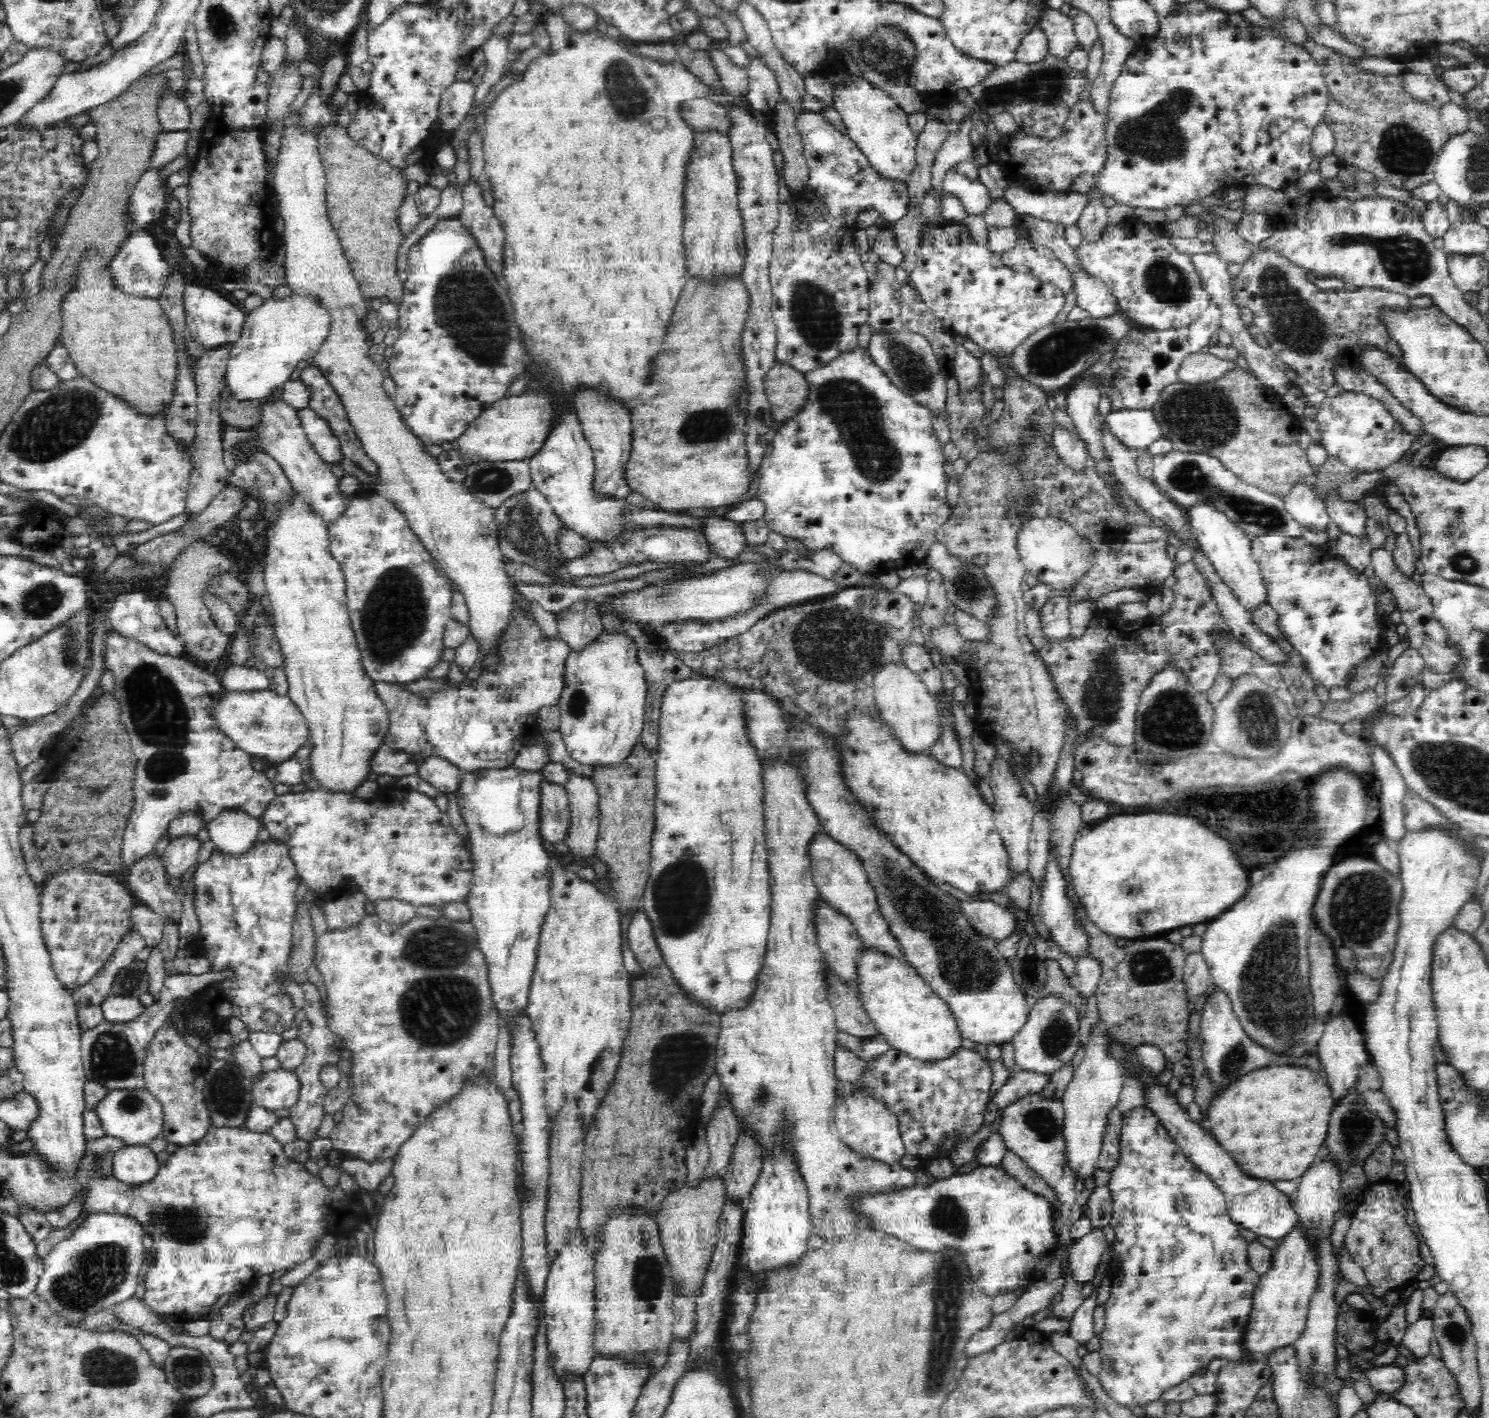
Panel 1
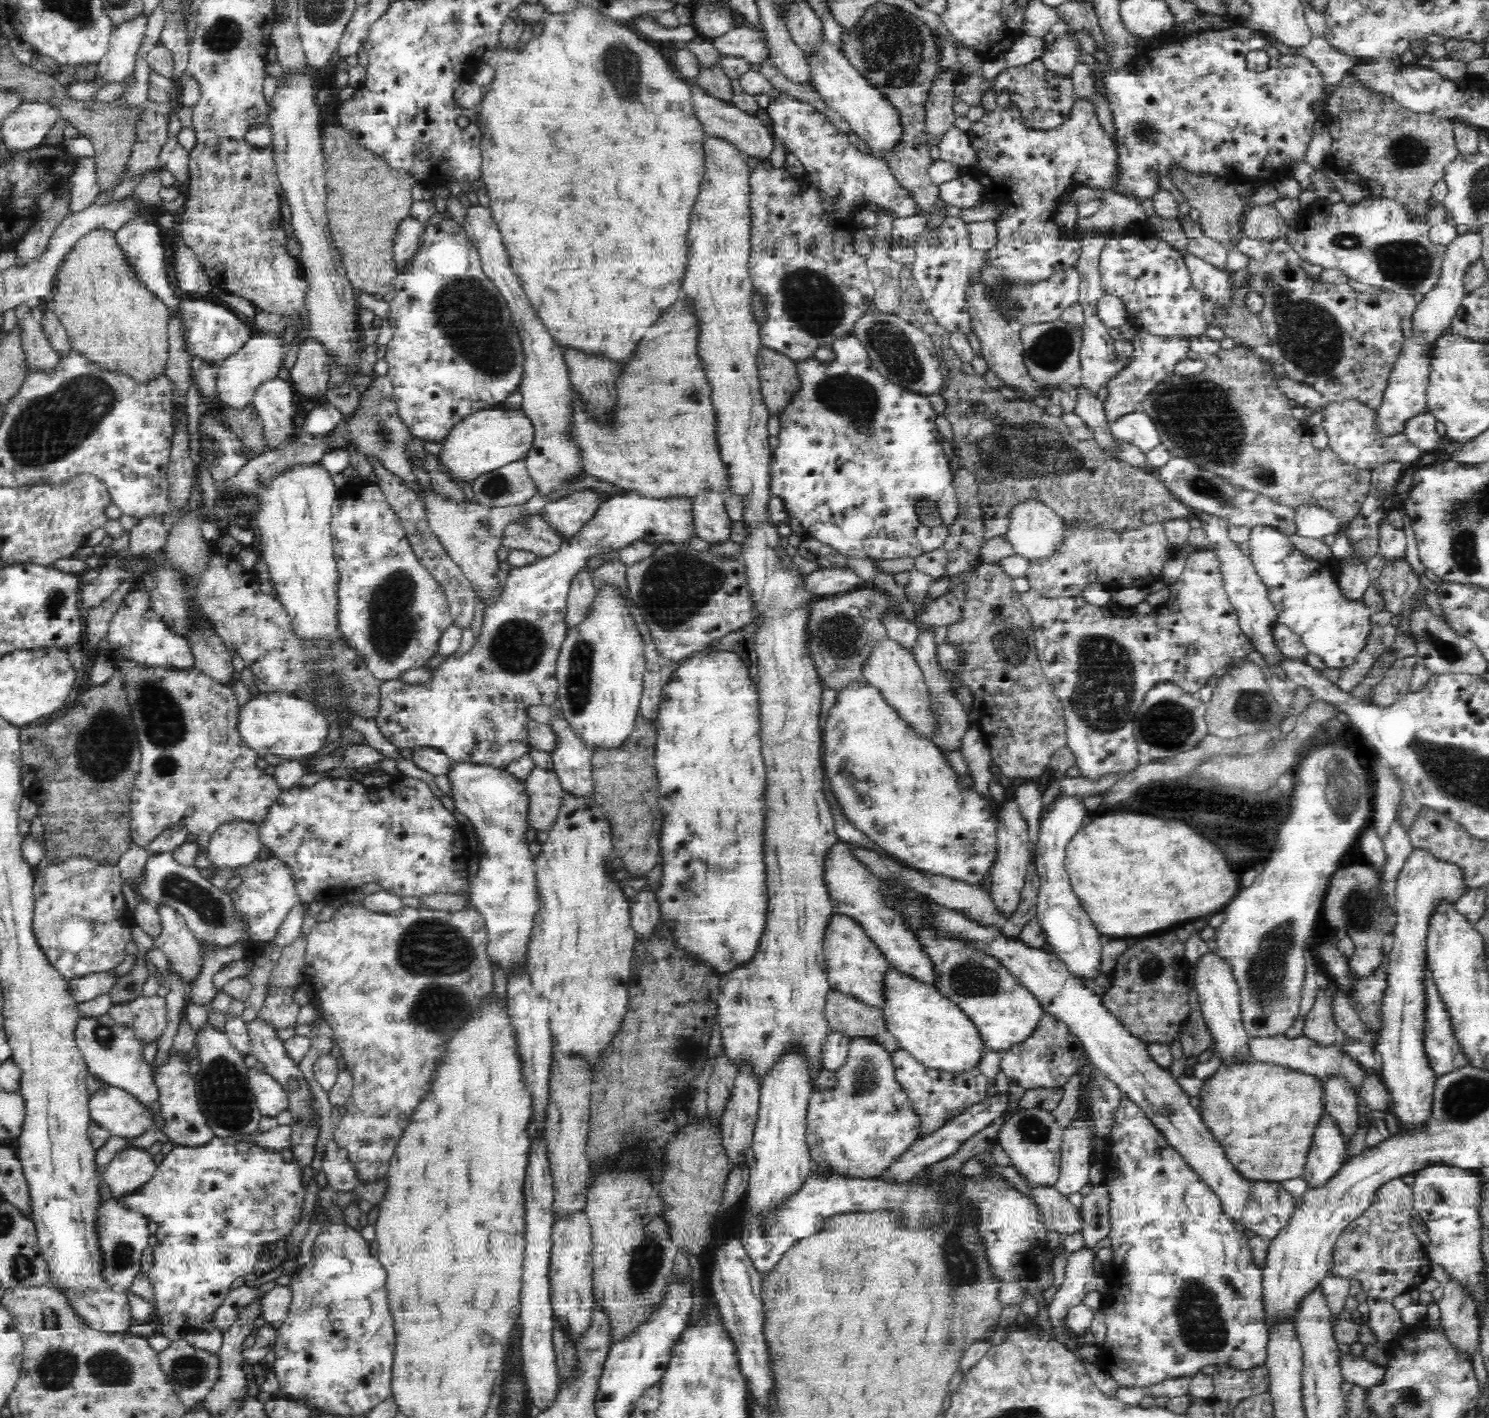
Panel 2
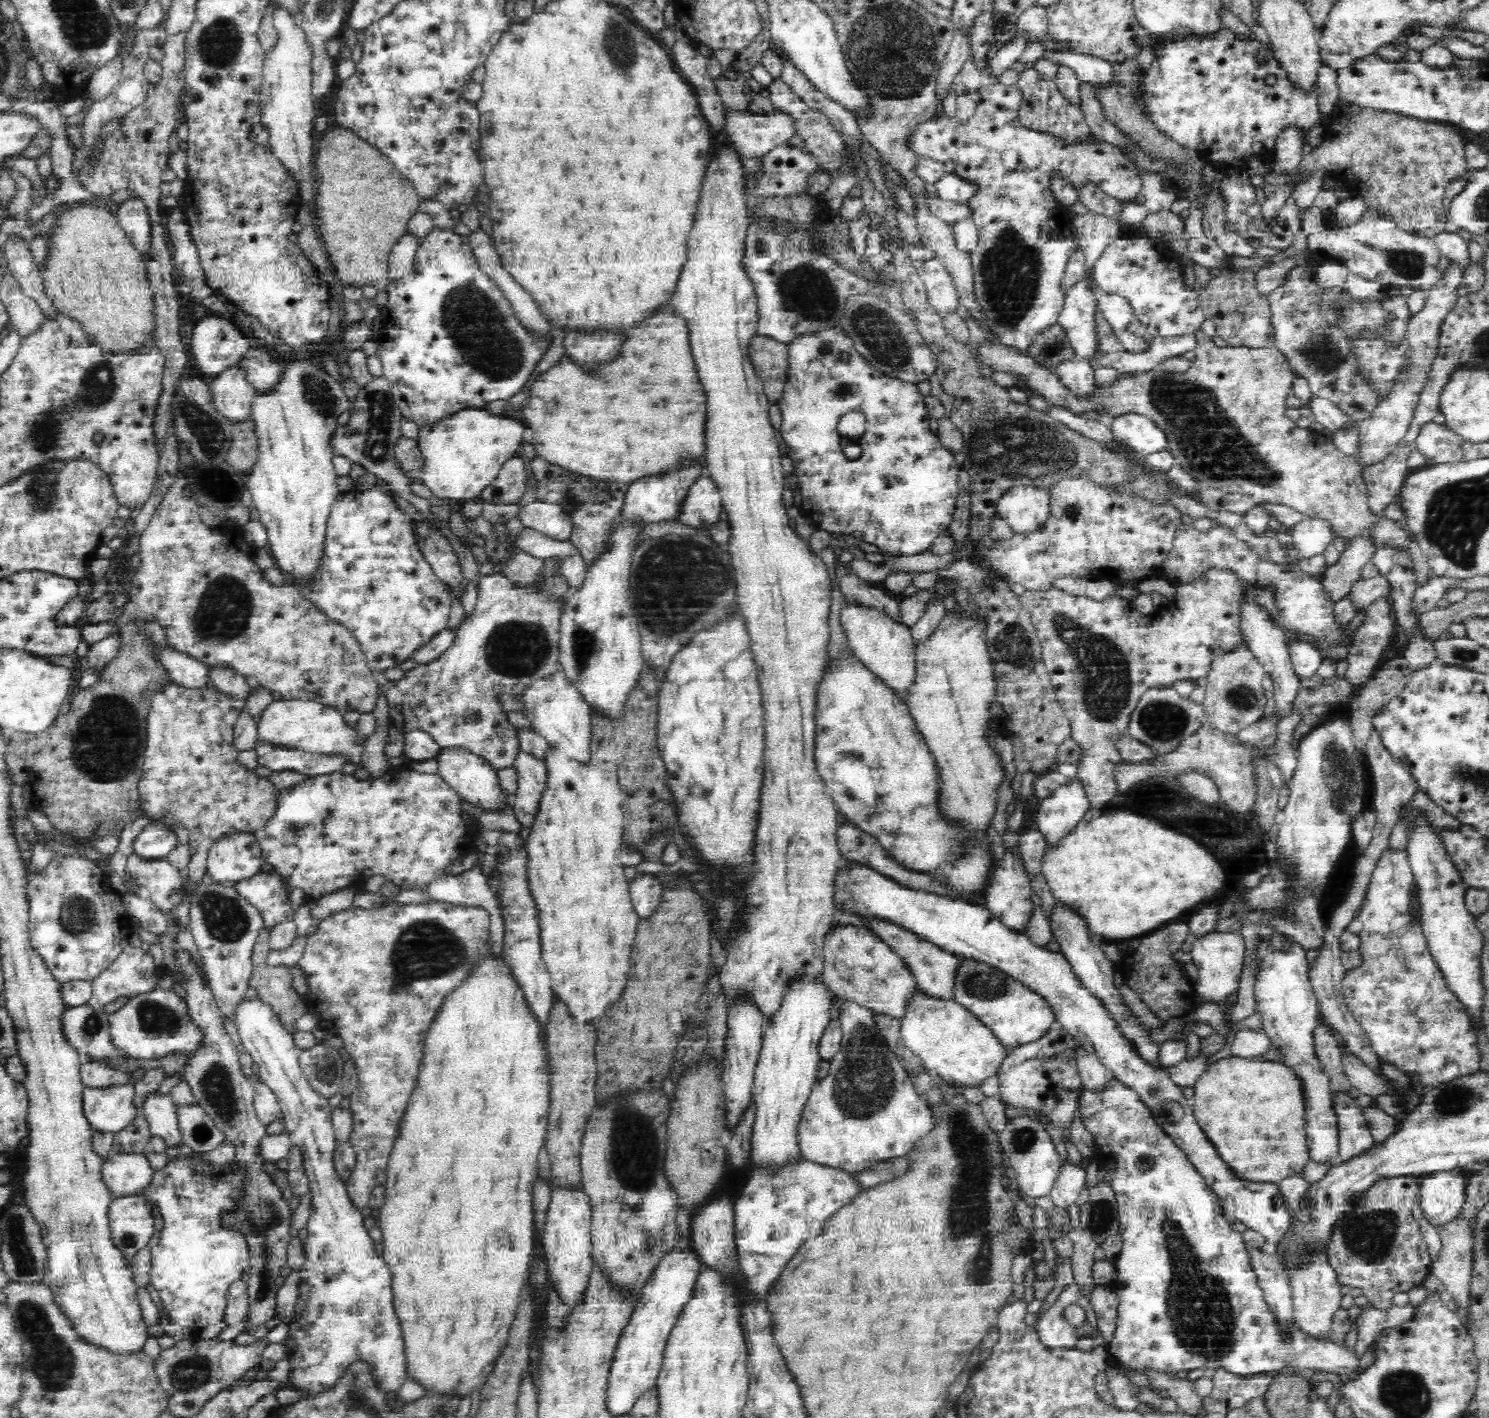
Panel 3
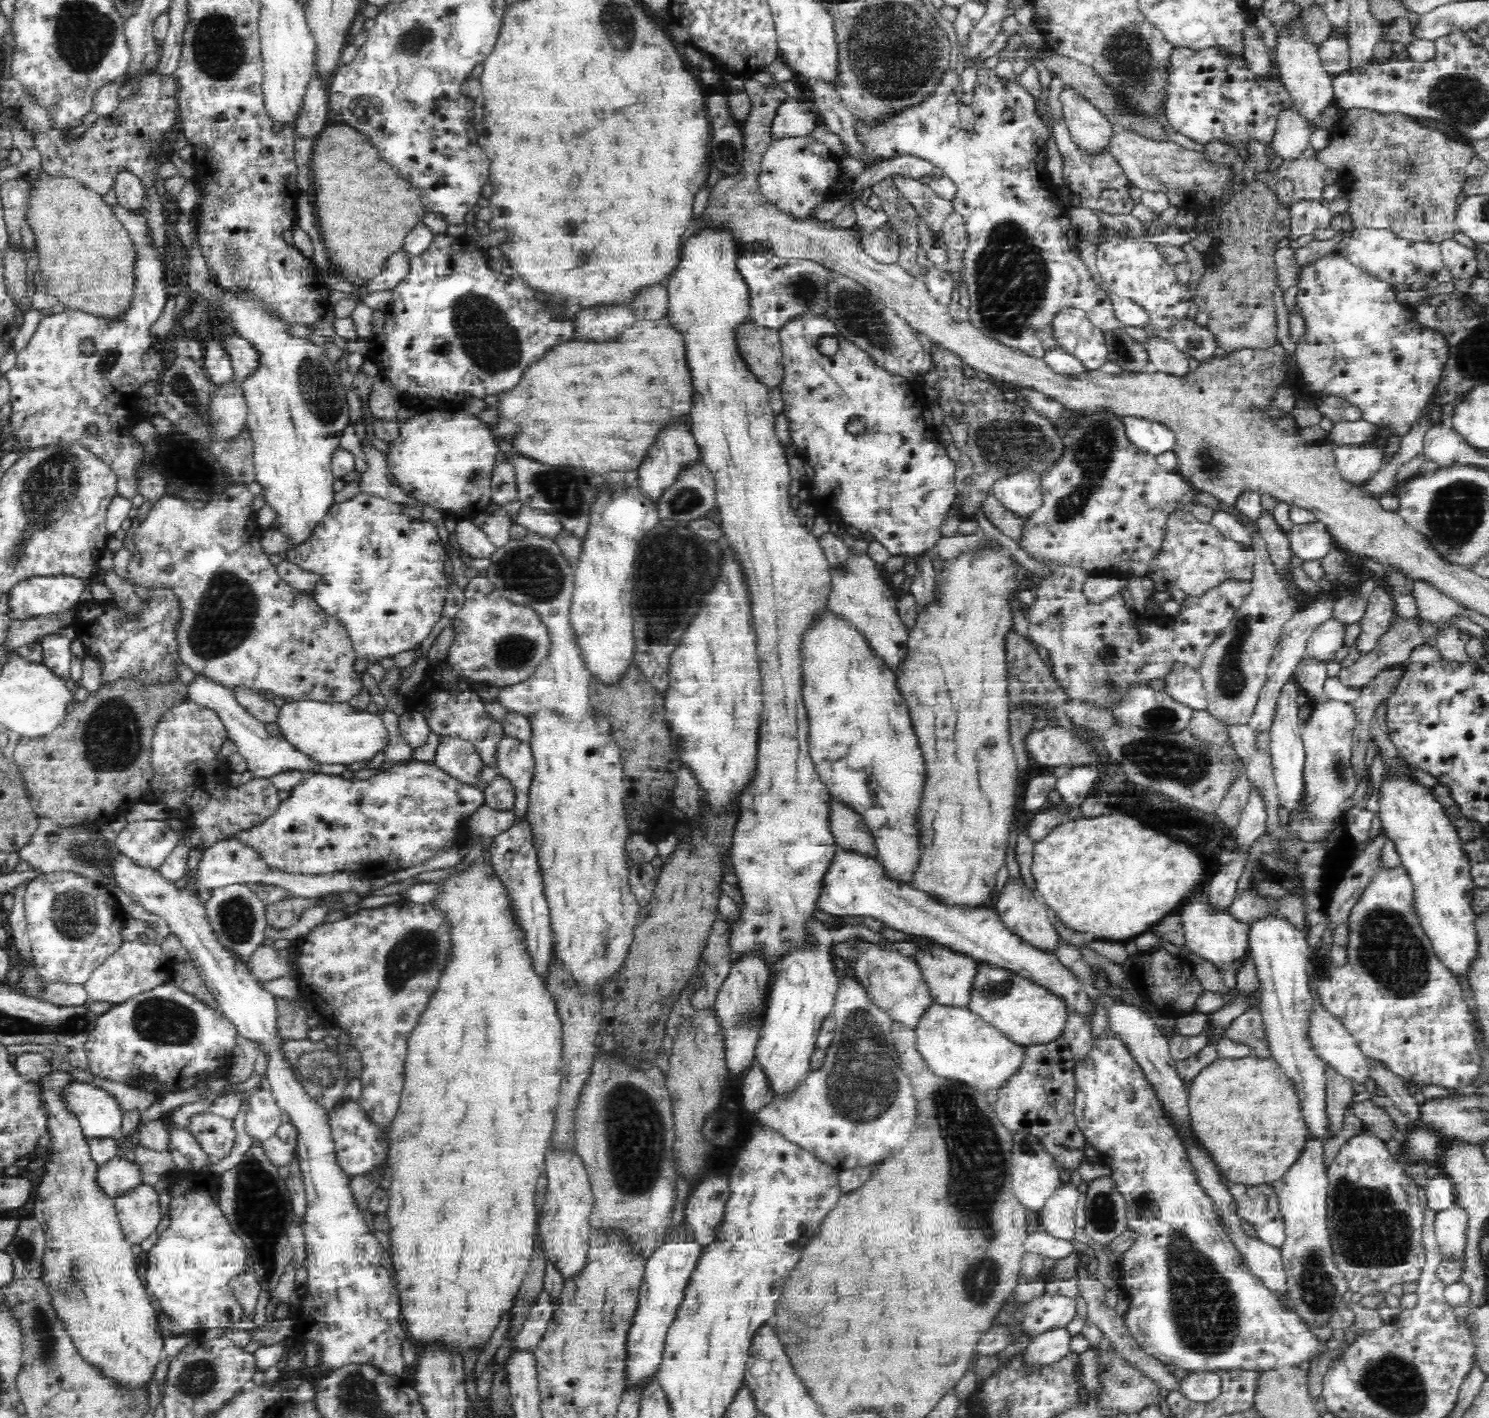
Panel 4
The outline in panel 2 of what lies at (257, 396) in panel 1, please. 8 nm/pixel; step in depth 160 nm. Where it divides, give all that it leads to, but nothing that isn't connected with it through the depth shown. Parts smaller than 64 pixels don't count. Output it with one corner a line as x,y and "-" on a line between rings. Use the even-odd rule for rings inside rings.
254,334
245,348
233,354
230,359
220,364
216,375
216,402
221,407
233,408
234,411
244,411
248,404
253,402
255,392
266,380
272,380
278,376
287,348
281,338
272,338
265,334

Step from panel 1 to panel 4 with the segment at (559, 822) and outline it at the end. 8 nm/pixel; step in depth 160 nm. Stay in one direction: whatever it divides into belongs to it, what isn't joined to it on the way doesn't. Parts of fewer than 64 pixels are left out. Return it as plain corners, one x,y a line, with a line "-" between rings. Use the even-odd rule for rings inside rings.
504,733
495,744
496,774
509,780
515,790
515,817
524,817
529,805
529,786
533,775
533,756
528,742

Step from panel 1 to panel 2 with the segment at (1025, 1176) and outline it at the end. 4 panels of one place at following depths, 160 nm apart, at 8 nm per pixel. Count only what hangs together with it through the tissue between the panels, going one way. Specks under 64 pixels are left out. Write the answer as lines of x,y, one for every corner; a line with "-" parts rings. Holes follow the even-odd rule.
1054,1187
1030,1189
1032,1199
1042,1217
1045,1231
1059,1232
1061,1236
1081,1234
1081,1209
1072,1205

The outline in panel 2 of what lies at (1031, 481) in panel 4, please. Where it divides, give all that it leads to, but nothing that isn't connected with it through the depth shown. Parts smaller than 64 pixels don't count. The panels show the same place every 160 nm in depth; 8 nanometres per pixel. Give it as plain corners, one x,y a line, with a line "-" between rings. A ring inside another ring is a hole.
1026,498
1014,503
1008,511
1007,537
1014,547
1014,552
1023,558
1037,559
1049,555
1061,541
1063,518
1054,509
1037,498

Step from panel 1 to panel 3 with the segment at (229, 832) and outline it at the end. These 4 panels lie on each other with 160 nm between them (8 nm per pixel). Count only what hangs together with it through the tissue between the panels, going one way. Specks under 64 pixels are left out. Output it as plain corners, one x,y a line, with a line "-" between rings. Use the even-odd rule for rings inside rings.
254,834
220,838
209,849
206,869
214,883
236,884
260,875
267,868

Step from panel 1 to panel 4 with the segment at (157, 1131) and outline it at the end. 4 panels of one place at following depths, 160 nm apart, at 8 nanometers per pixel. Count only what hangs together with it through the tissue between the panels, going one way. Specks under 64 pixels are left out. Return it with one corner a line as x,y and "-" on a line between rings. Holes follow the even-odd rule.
70,1080
59,1092
65,1110
76,1119
81,1135
86,1139
111,1138
118,1134
123,1122
122,1110
111,1094
96,1085

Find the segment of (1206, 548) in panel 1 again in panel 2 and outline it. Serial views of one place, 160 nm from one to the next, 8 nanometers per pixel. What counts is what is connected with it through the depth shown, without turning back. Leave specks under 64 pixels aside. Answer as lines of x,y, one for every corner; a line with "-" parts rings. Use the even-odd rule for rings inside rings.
1198,512
1198,517
1202,519
1201,527
1206,531
1207,542
1212,543
1212,552
1216,553
1216,557
1220,561
1220,571
1222,571
1222,577
1224,577
1224,588
1228,593
1231,605
1236,611
1241,632
1248,638
1251,647
1256,650
1256,654
1260,654
1260,658
1268,664
1268,668
1272,668
1274,672
1282,670
1285,656
1276,645
1275,632
1272,631
1274,630
1274,622
1277,622
1277,612
1268,600
1266,587
1258,578
1248,553
1242,551
1244,546
1240,546
1229,538
1229,523
1225,519
1201,512

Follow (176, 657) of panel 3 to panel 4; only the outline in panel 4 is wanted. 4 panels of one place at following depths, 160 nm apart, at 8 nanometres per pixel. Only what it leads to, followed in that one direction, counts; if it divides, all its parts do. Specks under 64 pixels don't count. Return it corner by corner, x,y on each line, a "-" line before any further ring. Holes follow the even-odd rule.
194,676
194,680
188,686
188,698
196,704
204,708
209,708
216,713
221,720
227,732
228,741
235,746
235,752
238,752
244,762
246,762
246,770
252,774
252,778
268,778
278,774
279,772
298,769
304,773
319,772
320,764
314,760
310,760
308,756
298,752
288,741
280,736
273,737
266,731
266,726
256,717
252,716
244,706
240,705
240,701
236,699
236,695
232,690
228,690
220,686
216,682
211,682
204,676

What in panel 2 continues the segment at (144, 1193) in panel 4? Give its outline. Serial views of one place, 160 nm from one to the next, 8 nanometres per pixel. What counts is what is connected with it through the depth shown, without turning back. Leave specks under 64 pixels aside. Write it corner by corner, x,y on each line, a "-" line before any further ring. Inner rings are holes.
111,1197
101,1204
96,1229
100,1233
100,1247
104,1253
104,1275
106,1275
106,1281
112,1283
114,1288
120,1288
124,1292
128,1289
130,1292
131,1280
141,1268
142,1252
146,1246
152,1244
149,1240
148,1222
144,1213
128,1208
126,1201
122,1199

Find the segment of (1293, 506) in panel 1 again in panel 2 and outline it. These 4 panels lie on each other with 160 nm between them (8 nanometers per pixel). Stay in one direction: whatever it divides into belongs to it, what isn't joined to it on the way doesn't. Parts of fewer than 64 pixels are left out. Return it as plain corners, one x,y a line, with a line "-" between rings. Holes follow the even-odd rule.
1314,504
1298,506
1295,509
1294,524
1297,530
1295,534
1304,536
1304,538
1318,538
1318,540
1328,534
1338,534
1343,530
1332,513

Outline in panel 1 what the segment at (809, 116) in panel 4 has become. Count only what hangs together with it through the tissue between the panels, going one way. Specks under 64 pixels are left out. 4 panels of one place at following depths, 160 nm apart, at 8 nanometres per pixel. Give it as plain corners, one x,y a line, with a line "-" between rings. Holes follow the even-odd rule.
708,98
686,100
682,104
682,117
695,132
732,132
732,117
728,108

